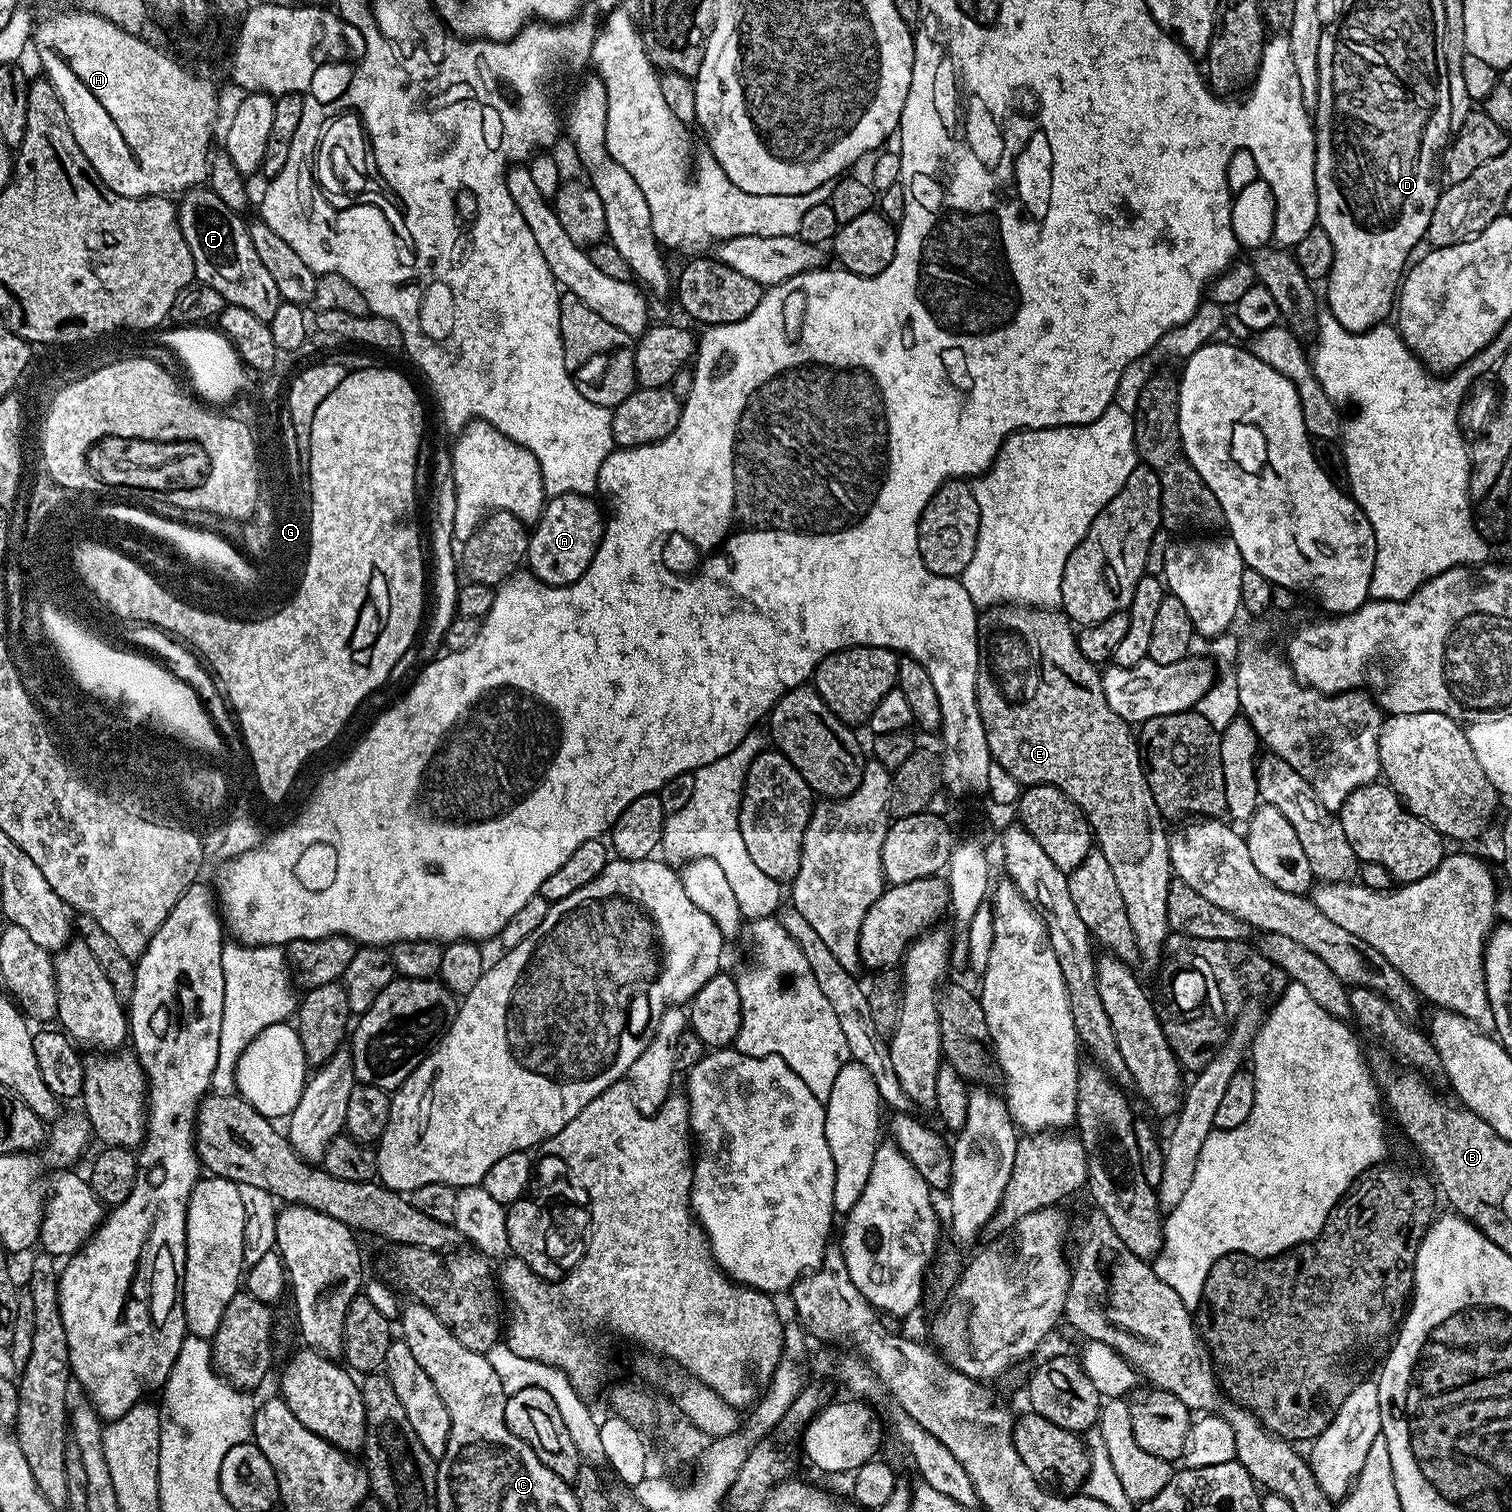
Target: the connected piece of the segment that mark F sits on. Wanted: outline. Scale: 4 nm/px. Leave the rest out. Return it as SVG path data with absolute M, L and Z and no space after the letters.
M207 186L187 189L179 197L176 210L176 221L194 258L196 280L206 286L214 286L228 304L242 306L250 310L254 318L270 321L282 301L278 286L274 286L274 278L270 278L266 266L262 266L258 259L254 242L250 242L244 218L241 213L230 210L230 206L226 206L226 202L222 202L222 198Z

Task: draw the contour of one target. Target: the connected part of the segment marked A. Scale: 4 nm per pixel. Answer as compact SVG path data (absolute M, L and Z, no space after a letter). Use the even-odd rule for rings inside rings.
M567 492L561 496L553 495L544 505L544 512L528 537L526 564L532 567L531 575L535 579L551 588L561 588L586 574L604 536L606 523L605 513L600 513L592 499L583 492Z

